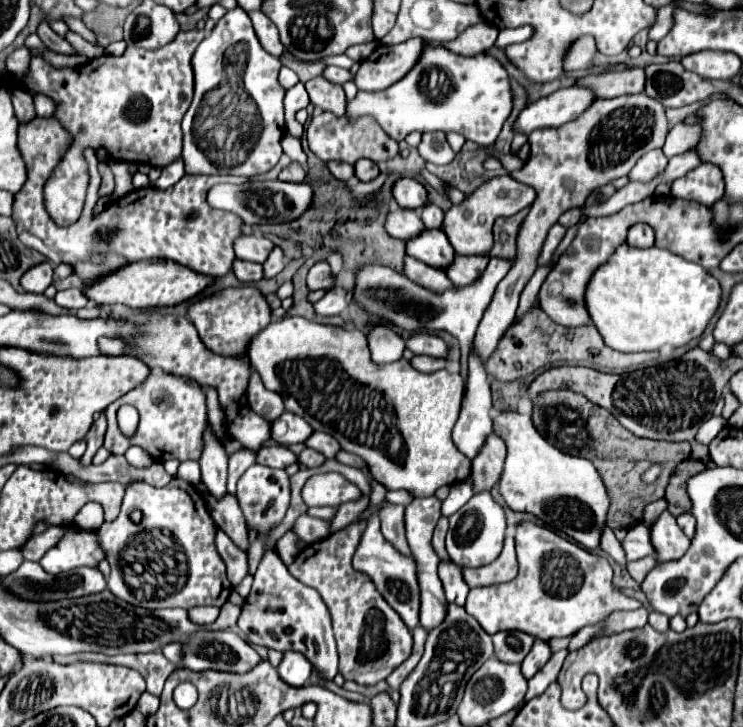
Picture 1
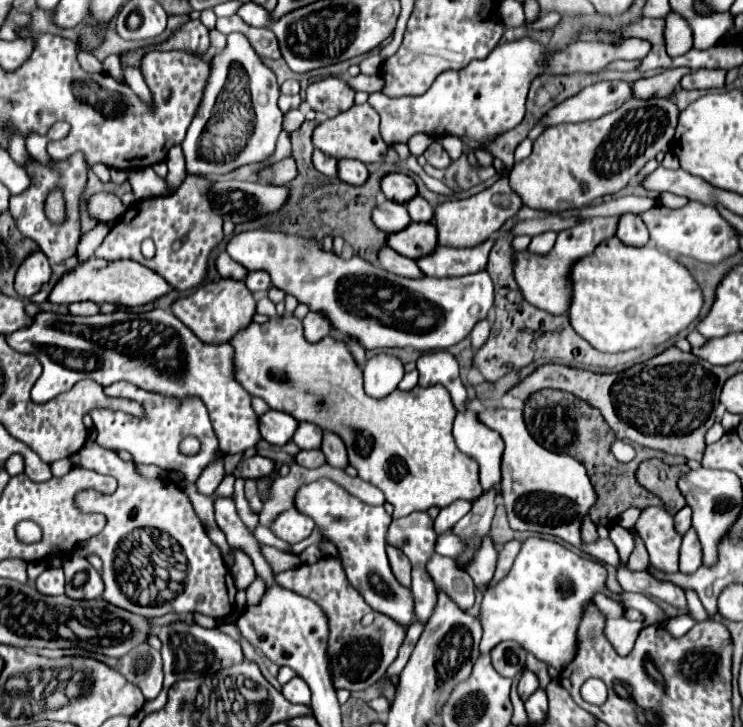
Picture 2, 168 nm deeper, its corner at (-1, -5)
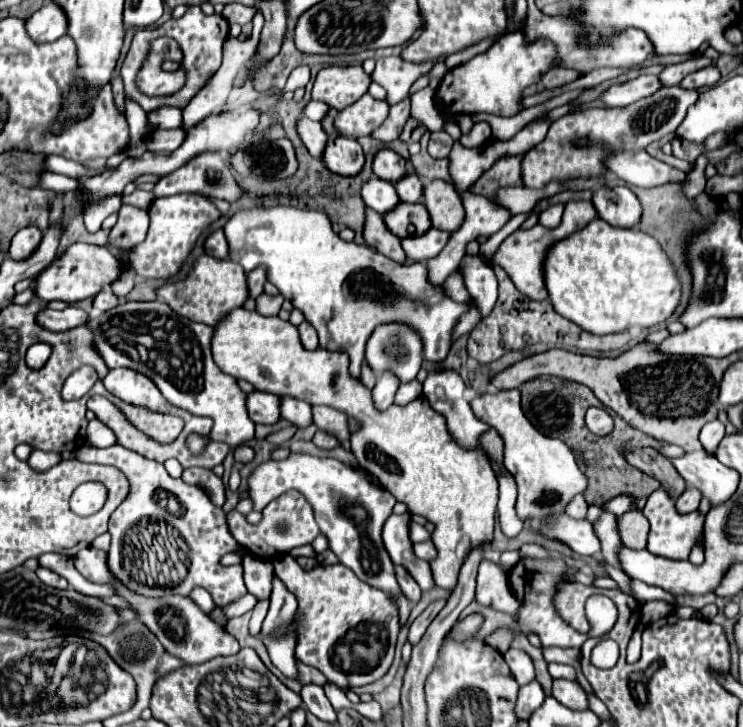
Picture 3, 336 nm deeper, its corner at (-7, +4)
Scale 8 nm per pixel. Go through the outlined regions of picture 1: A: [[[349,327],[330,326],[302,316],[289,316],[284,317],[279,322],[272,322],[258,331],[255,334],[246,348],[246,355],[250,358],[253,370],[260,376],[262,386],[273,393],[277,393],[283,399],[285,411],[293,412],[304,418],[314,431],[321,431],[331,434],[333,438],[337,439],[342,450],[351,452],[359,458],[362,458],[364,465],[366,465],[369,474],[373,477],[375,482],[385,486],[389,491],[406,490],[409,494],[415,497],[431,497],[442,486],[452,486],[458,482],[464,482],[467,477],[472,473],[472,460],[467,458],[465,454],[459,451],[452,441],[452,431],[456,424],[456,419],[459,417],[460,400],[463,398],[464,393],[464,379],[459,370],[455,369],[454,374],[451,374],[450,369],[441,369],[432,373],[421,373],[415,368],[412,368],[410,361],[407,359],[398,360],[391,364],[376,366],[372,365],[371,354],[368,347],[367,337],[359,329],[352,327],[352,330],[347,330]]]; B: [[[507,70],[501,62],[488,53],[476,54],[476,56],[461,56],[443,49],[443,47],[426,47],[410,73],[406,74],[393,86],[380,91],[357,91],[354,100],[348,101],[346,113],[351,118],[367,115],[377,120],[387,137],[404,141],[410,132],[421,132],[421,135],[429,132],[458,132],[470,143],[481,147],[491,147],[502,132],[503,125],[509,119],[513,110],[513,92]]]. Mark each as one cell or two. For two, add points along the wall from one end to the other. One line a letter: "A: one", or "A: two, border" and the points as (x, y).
A: one
B: one

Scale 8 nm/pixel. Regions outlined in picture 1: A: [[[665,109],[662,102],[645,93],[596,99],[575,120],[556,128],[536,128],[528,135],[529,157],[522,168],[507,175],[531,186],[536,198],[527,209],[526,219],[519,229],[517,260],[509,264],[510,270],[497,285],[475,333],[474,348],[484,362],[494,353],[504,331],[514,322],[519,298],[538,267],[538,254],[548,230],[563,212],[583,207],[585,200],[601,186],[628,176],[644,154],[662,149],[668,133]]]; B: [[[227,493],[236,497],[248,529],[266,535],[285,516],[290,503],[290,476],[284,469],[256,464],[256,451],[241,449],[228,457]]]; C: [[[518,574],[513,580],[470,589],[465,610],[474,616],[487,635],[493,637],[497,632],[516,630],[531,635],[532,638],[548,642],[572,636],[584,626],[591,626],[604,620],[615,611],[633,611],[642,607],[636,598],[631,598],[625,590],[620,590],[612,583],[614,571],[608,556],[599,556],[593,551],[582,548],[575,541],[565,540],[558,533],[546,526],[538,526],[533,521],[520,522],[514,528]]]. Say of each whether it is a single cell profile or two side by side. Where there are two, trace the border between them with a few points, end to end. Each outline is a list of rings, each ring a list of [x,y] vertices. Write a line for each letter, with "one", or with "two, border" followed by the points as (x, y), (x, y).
A: one
B: two, border (255, 464), (253, 463), (237, 480), (236, 496)
C: one

